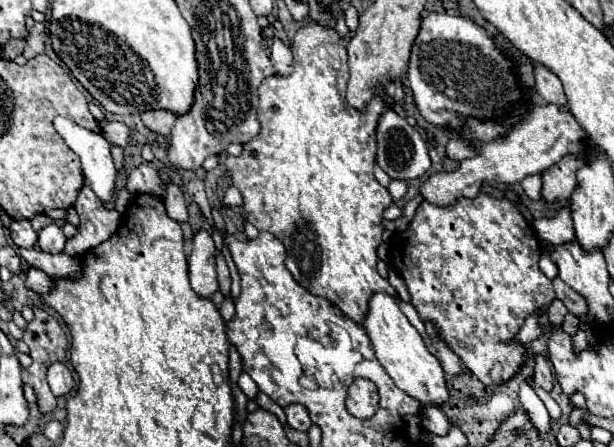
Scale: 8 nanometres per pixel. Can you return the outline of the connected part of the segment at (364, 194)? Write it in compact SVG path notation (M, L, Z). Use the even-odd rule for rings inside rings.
M307 21L301 29L297 29L295 39L291 43L293 49L293 73L283 77L283 75L271 75L269 79L265 79L259 87L259 109L257 109L257 119L261 123L261 133L251 139L249 143L245 143L245 151L239 157L227 157L225 165L231 171L231 183L241 191L243 195L243 215L245 219L255 225L259 231L267 231L271 235L275 235L287 249L287 269L291 271L291 275L295 277L295 281L305 287L309 293L319 295L329 299L333 305L337 305L347 317L351 317L355 323L361 325L365 313L367 313L367 301L371 299L371 295L375 291L383 291L389 293L391 297L395 297L395 289L389 285L387 279L383 279L377 273L377 247L383 241L383 211L393 203L389 191L385 187L379 185L379 181L373 175L373 167L375 167L375 155L377 155L377 141L375 141L375 129L377 129L377 121L381 117L381 113L385 111L385 97L381 89L373 91L373 99L365 105L365 109L357 111L355 107L349 107L347 103L347 79L349 79L349 69L347 69L347 43L353 37L353 31L347 31L345 37L341 37L333 27L325 27L321 23L313 23Z

